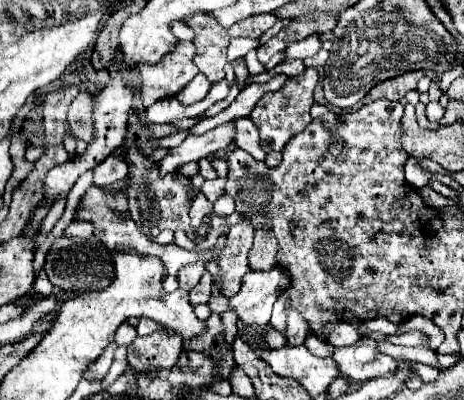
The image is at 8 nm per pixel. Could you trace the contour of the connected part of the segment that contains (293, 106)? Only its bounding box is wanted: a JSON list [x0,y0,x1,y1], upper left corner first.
[251,68,319,152]

